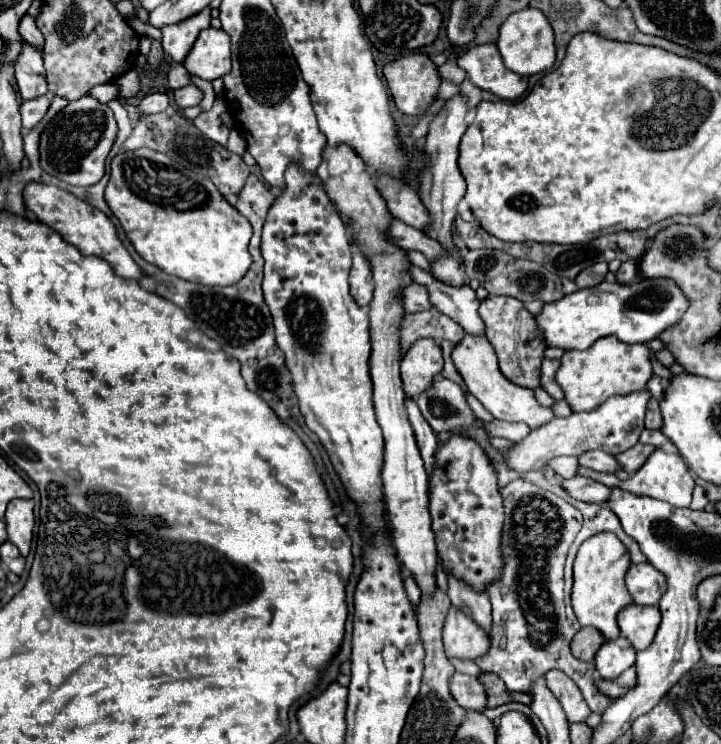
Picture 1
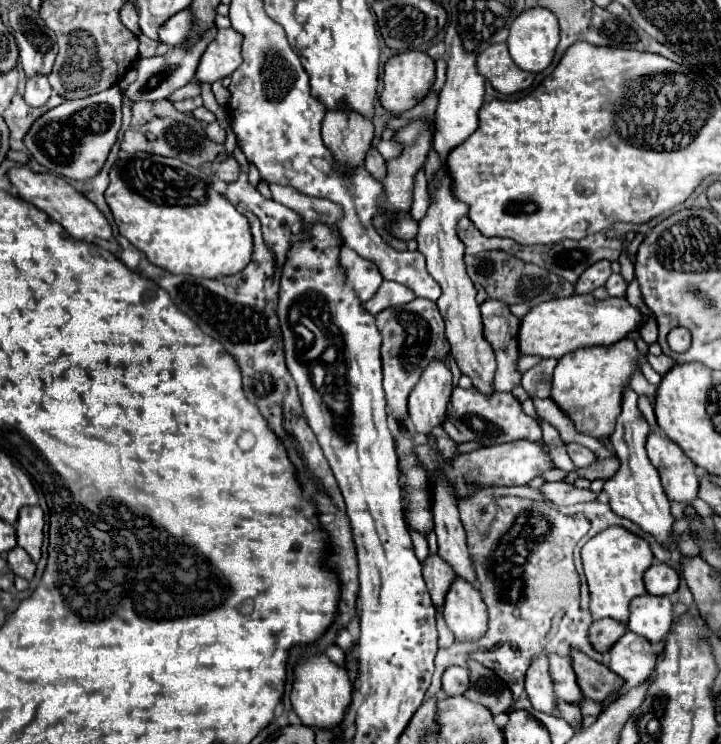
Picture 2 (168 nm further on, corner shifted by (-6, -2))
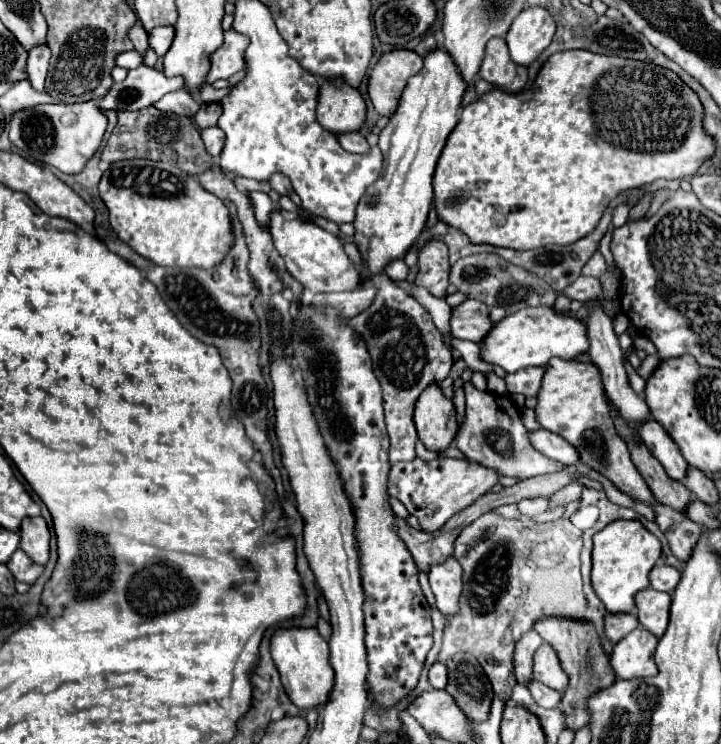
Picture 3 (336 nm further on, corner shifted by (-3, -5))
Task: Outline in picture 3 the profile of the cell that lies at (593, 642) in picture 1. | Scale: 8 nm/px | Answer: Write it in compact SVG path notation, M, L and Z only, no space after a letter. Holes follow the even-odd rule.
M605 615L605 637L615 645L619 643L627 633L637 629L637 617L635 615Z

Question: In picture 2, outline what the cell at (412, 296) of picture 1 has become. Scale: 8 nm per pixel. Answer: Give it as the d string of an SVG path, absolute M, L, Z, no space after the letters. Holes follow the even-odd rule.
M384 280L376 292L376 296L372 296L372 300L364 302L362 306L370 312L370 314L376 314L384 308L390 308L390 306L402 306L406 302L414 300L414 294L410 288L406 288L404 284L398 284L398 282L388 282Z

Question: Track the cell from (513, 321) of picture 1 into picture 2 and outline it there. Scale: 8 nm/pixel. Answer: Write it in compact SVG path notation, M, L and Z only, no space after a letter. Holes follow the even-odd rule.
M486 298L480 304L484 338L492 344L498 360L498 370L492 382L496 392L510 392L516 384L520 384L520 374L516 372L518 362L518 328L520 320L510 314L508 306L500 300Z

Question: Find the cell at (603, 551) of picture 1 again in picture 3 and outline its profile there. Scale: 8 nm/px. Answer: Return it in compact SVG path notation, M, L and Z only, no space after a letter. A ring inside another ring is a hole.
M613 521L593 535L591 585L607 613L635 613L635 593L649 587L649 571L661 555L661 543L639 521Z

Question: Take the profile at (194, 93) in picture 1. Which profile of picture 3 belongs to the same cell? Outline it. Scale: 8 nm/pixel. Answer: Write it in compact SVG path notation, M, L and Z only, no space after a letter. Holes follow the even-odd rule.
M185 89L175 91L165 95L161 101L155 103L157 109L165 111L165 113L175 113L175 115L185 115L185 117L193 117L199 111L199 101Z

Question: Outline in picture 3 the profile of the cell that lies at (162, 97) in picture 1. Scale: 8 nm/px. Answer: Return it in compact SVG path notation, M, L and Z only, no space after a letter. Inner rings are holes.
M201 85L199 91L197 91L197 97L201 101L209 103L209 101L221 101L227 93L229 93L229 87L227 89L213 89L211 85Z

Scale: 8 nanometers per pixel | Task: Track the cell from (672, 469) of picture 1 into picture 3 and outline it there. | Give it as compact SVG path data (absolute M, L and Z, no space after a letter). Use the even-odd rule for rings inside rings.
M657 421L645 423L645 431L641 431L643 445L649 449L649 453L665 467L665 473L675 479L683 481L689 469L689 463L683 459L683 455L677 451L677 445L665 435L665 429Z

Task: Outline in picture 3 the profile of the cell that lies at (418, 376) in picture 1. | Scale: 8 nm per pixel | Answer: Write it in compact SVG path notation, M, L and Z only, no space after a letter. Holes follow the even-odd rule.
M431 383L415 405L415 427L419 441L433 451L443 451L457 433L457 419L453 401L445 397L445 393Z

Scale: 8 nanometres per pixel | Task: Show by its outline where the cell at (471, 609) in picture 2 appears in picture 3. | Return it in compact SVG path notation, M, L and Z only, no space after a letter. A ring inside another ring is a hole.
M453 557L429 571L429 585L435 593L437 609L447 617L459 613L459 597L463 591L461 575L461 565Z

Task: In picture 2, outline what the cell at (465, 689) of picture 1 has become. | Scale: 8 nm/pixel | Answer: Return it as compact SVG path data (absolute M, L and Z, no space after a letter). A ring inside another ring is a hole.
M448 666L442 674L442 690L446 696L458 696L464 694L468 688L468 668L464 666Z

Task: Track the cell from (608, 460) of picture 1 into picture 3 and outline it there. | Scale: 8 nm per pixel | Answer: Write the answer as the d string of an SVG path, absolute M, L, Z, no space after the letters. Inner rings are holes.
M547 429L535 431L535 433L531 433L531 443L543 455L547 455L549 459L555 459L555 461L559 461L563 465L575 465L575 463L579 463L577 449L569 441L565 441L561 435L557 435L557 433L551 433Z

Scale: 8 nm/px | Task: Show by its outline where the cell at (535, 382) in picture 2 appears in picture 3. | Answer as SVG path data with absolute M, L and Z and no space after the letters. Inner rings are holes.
M527 367L517 373L511 373L505 377L509 393L521 393L525 397L537 397L541 389L545 369L543 367Z

